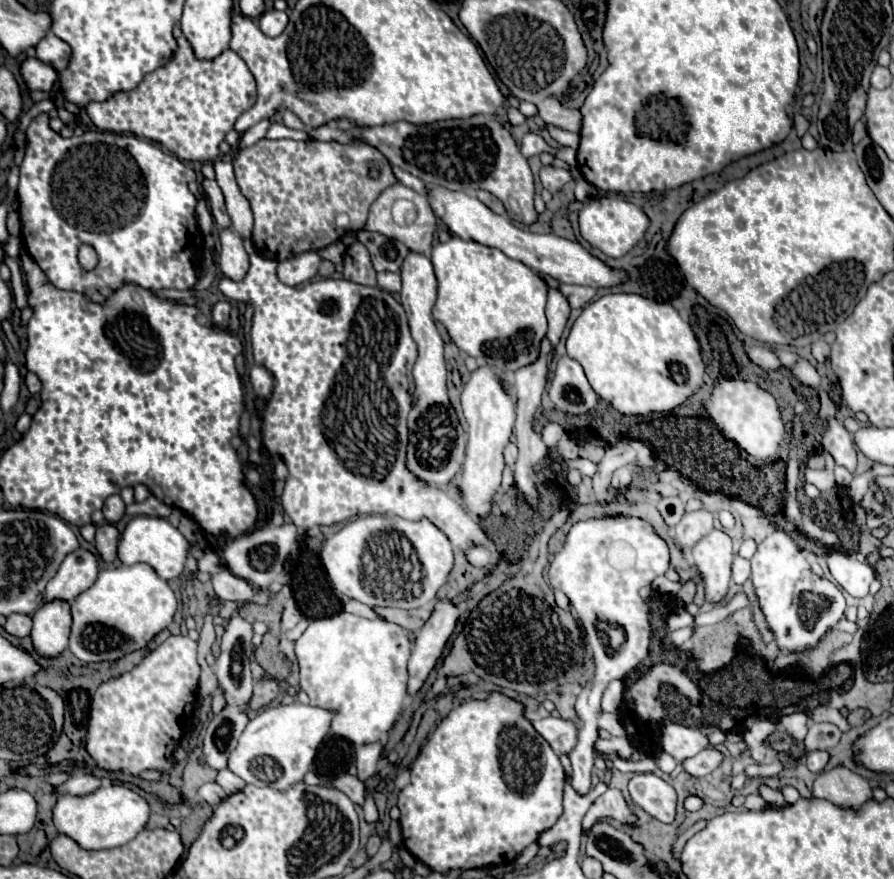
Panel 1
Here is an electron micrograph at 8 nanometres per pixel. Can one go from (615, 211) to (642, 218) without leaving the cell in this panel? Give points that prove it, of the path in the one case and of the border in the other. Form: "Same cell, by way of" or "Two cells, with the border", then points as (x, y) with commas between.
Same cell, by way of (629, 219)

